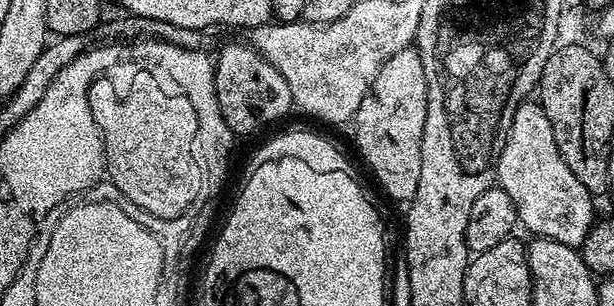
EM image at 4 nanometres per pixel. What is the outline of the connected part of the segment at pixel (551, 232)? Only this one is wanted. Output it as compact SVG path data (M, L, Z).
M526 101L515 109L503 153L499 153L495 183L515 201L517 222L530 231L530 236L580 248L593 227L594 196L583 189L579 177L567 169L567 161L563 161L555 145L555 133L551 133L551 121L547 121L547 113L543 113L540 102Z

